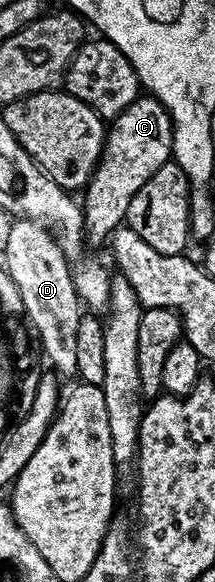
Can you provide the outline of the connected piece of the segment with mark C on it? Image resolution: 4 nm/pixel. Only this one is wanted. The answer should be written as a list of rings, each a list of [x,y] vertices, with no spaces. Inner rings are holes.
[[[141,94],[136,100],[131,102],[126,109],[122,110],[118,116],[111,120],[105,133],[105,145],[101,151],[101,157],[97,163],[97,168],[93,172],[92,178],[83,189],[83,213],[85,215],[84,235],[93,244],[101,244],[110,239],[116,228],[122,227],[127,206],[131,204],[131,198],[159,166],[170,163],[173,155],[173,123],[169,117],[169,111],[159,103],[156,98],[148,94]]]

